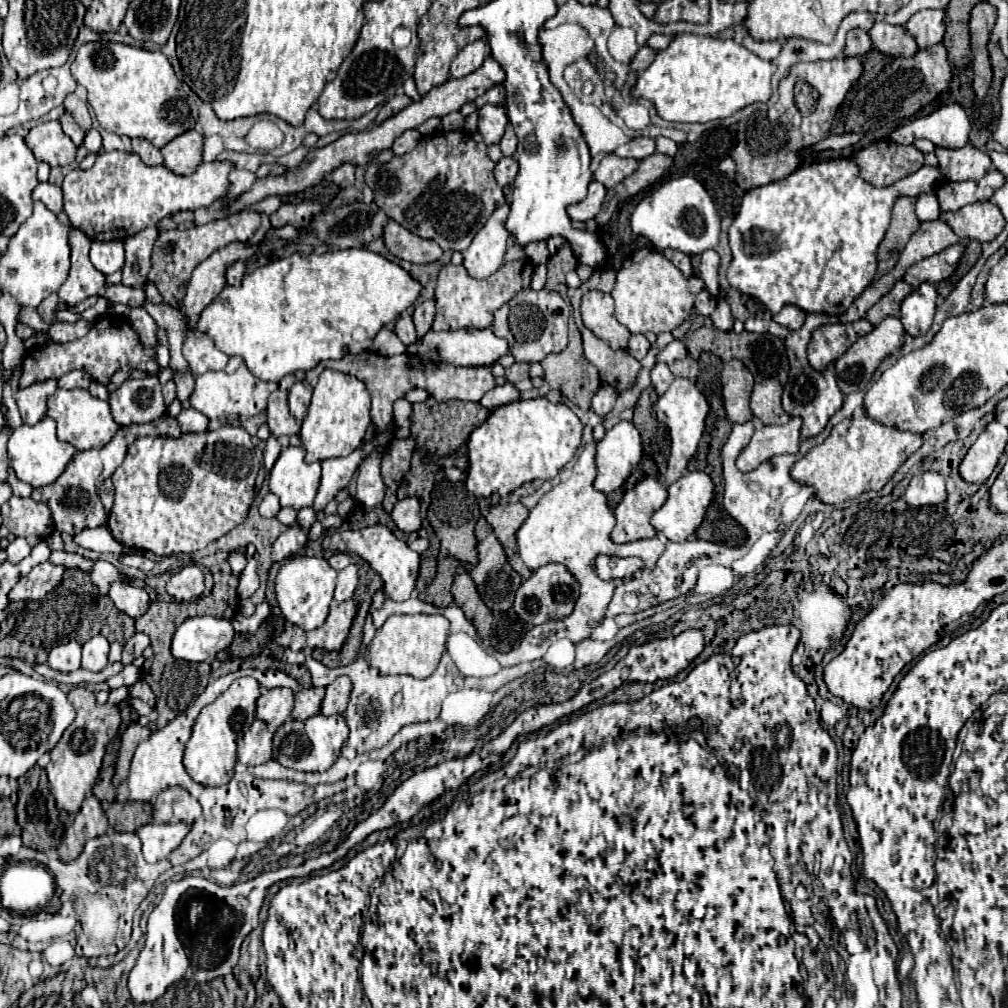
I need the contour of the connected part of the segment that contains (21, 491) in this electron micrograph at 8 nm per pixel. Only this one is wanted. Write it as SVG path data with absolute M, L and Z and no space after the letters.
M8 469L8 483L12 487L12 493L18 497L29 497L32 493L32 485L20 481L12 469Z

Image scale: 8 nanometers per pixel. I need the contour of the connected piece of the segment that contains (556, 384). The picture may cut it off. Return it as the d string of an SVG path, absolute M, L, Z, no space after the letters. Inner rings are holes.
M570 319L568 345L566 345L566 349L560 351L560 353L546 355L546 357L542 359L542 367L544 367L544 385L542 385L540 389L532 389L530 397L546 395L550 389L558 389L558 391L562 391L574 405L578 405L580 409L584 409L584 411L590 409L590 401L592 401L594 393L598 391L598 369L596 369L590 361L586 361L586 357L584 357L580 331L578 331L578 327L574 325L574 319ZM580 355L582 355L582 363L580 363ZM580 381L582 381L582 385L580 385Z

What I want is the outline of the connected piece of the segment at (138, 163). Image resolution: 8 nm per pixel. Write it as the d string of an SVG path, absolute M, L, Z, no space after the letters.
M98 153L96 163L90 169L72 169L64 177L64 211L68 213L72 227L82 229L90 239L124 241L138 231L152 227L166 215L184 209L194 211L198 207L210 207L216 199L226 197L230 189L228 175L232 169L234 163L230 161L212 161L198 165L192 175L182 177L164 165L144 165L136 153Z

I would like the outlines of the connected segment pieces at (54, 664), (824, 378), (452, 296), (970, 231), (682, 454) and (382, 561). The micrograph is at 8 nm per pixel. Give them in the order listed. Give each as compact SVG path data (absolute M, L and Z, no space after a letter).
M70 641L66 645L58 645L50 651L48 665L56 671L62 671L62 673L76 671L76 669L80 669L80 653L82 653L82 645L76 641Z
M810 313L806 315L804 325L793 331L780 326L774 320L765 320L758 317L749 318L744 322L744 329L755 333L771 333L778 337L788 351L788 359L790 359L790 377L788 383L784 387L784 395L782 395L782 405L786 409L786 413L800 413L804 423L802 423L802 437L816 437L824 431L828 419L842 407L844 403L844 395L836 385L836 373L834 369L826 369L826 371L816 371L810 367L808 359L806 359L806 347L810 343L812 331L818 329L820 325L828 325L828 323L836 323L838 319L832 315L820 315L820 313Z
M518 259L504 263L488 279L472 279L464 265L446 265L438 275L436 285L436 319L432 331L456 331L456 329L486 329L494 321L494 311L510 301L518 291L530 289L534 265L530 259Z
M978 201L954 213L940 213L940 219L948 223L960 239L978 239L982 243L994 241L1006 223L1000 209L990 201Z
M676 379L670 389L658 399L658 403L654 405L654 411L656 411L656 417L660 421L664 421L670 429L670 439L672 439L672 451L670 451L670 459L668 459L668 471L664 475L664 481L666 485L672 485L676 479L682 477L690 457L696 453L698 449L698 443L700 443L700 437L704 433L704 421L706 421L706 415L710 411L710 405L704 397L704 393L688 379Z
M372 525L372 527L364 527L358 531L330 531L326 533L322 547L326 551L350 551L360 555L362 559L366 559L370 563L370 567L374 571L380 573L380 577L384 579L384 593L390 595L390 599L394 601L406 601L410 599L410 593L416 587L416 579L418 579L418 569L420 569L420 555L416 551L412 551L406 541L398 539L386 525Z

